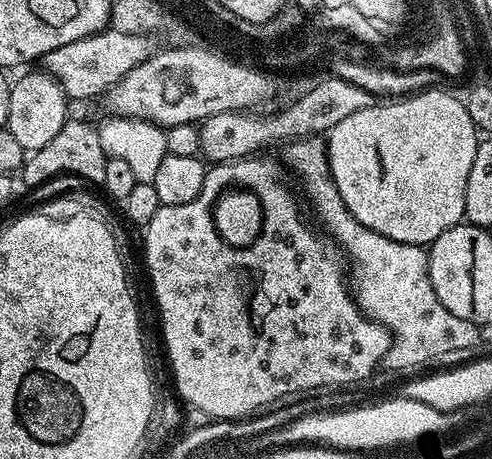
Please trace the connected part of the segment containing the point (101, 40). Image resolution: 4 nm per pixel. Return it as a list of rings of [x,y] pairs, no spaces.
[[[101,29],[97,34],[71,41],[69,45],[53,47],[49,54],[43,56],[41,67],[63,86],[63,92],[70,100],[102,96],[125,73],[129,73],[153,53],[153,46],[146,37],[143,33],[127,34]]]

